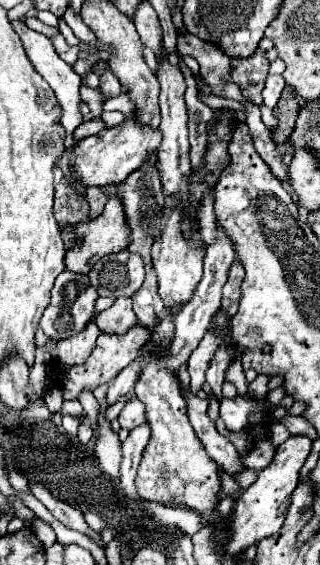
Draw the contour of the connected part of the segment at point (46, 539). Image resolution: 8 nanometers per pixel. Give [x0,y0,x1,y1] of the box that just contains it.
[35,522,55,548]

